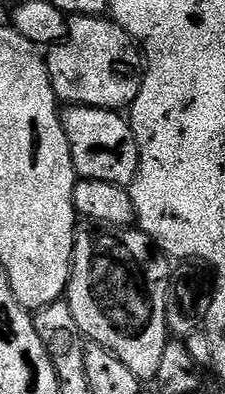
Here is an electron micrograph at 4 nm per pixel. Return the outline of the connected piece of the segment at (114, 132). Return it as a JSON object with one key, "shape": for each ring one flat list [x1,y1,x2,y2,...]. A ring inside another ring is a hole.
{"shape":[[74,105,68,106,62,116,76,176,130,188,139,168,139,150,130,122,124,116,122,119,119,111]]}

